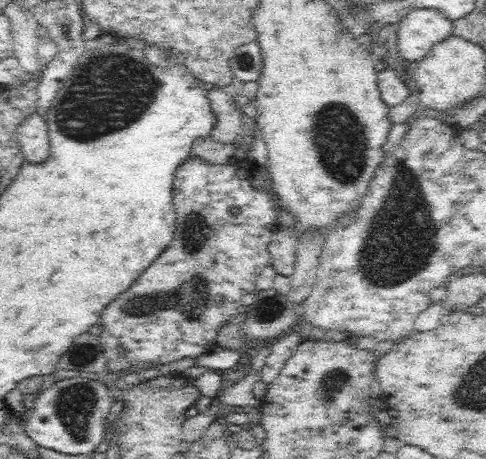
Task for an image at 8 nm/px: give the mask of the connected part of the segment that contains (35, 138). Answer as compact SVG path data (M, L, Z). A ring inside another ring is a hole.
M33 114L20 124L16 134L25 162L40 164L47 160L50 153L50 141L46 118Z

